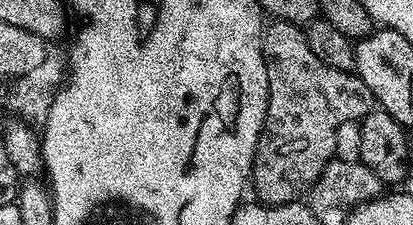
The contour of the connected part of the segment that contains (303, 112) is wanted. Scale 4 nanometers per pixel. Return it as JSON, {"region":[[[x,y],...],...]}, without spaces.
{"region":[[[270,20],[263,29],[261,50],[267,67],[269,98],[257,150],[253,152],[251,189],[257,192],[256,200],[262,205],[287,205],[304,198],[326,165],[334,160],[335,135],[339,127],[348,121],[360,122],[361,118],[373,112],[375,102],[367,83],[363,83],[356,72],[327,67],[327,63],[323,63],[323,59],[311,51],[305,42],[302,26],[289,21]]]}

